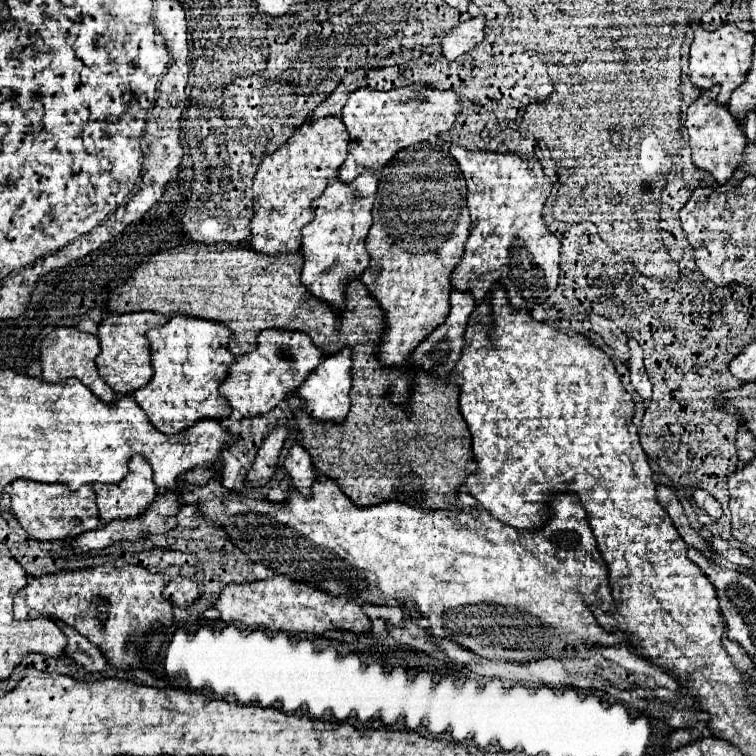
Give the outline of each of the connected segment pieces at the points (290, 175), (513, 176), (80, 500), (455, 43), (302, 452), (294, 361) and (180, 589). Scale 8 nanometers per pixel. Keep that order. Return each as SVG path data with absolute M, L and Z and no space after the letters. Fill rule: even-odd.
M325 116L325 118L301 124L283 146L279 146L273 154L263 156L263 160L257 168L257 174L253 178L253 206L255 206L253 208L255 216L251 220L251 248L253 250L265 252L265 254L299 250L301 228L313 218L313 210L309 204L315 196L323 194L327 180L339 174L339 166L343 164L343 160L347 156L347 142L349 142L349 134L347 134L347 128L341 122L341 118Z
M455 142L449 144L451 156L457 160L465 180L467 180L467 208L471 212L471 228L469 238L465 244L463 258L459 266L455 266L451 282L457 290L467 290L473 294L477 302L483 302L489 298L489 290L495 282L501 282L507 290L507 298L513 308L527 308L533 310L533 306L543 304L545 298L555 290L557 278L559 278L559 240L549 230L549 226L543 220L543 206L551 194L553 184L549 182L549 176L543 172L541 162L535 156L523 158L517 152L491 152L491 150L479 150L471 152Z
M15 480L9 484L11 510L21 528L35 540L61 540L75 538L87 530L99 526L99 514L95 504L95 492L91 486L69 490L59 484L41 484L33 480Z
M475 16L475 18L461 22L453 30L449 30L441 42L443 56L447 60L455 60L459 54L469 52L475 44L479 44L483 40L483 36L485 36L483 28L485 28L485 18Z
M293 444L293 446L287 450L283 468L285 468L287 474L293 478L293 486L295 486L303 496L309 496L311 484L313 484L313 480L317 478L317 474L315 474L311 456L307 454L307 450L305 450L301 444Z
M269 329L257 338L259 348L251 354L241 354L231 364L227 378L219 386L219 394L227 398L233 410L239 410L243 416L267 414L279 402L285 400L289 392L299 388L299 384L317 368L323 352L315 348L311 338L301 332ZM281 350L281 352L279 352ZM289 356L289 358L287 358Z
M175 576L163 590L163 596L167 596L167 600L175 602L181 608L187 608L193 600L199 598L199 586L195 580L191 578L183 578L183 576Z

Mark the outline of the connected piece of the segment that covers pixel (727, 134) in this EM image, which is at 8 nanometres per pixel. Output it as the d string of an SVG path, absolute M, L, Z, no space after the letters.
M701 94L687 108L685 128L691 138L693 164L703 170L709 170L719 184L731 178L733 170L743 162L743 150L747 146L743 124L737 118L733 118L731 112L723 104L717 104L713 98L709 98L709 94Z

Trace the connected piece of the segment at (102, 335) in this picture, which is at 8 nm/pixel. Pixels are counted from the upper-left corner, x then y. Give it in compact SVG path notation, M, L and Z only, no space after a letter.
M129 312L129 314L107 314L99 324L97 338L101 344L101 352L95 358L99 376L115 390L115 394L135 392L147 380L151 380L151 356L149 356L149 342L145 332L155 326L163 326L167 316L157 312Z

